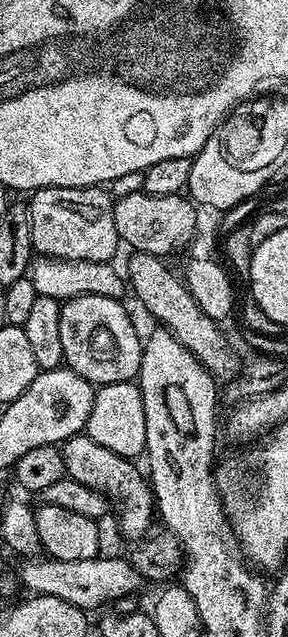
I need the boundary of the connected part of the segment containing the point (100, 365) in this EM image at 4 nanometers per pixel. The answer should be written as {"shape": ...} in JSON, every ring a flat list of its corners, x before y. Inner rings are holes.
{"shape":[[79,296,60,305,58,330,62,333,64,364,82,374,93,386,135,381,140,374,142,336,136,333,120,302,115,296]]}

